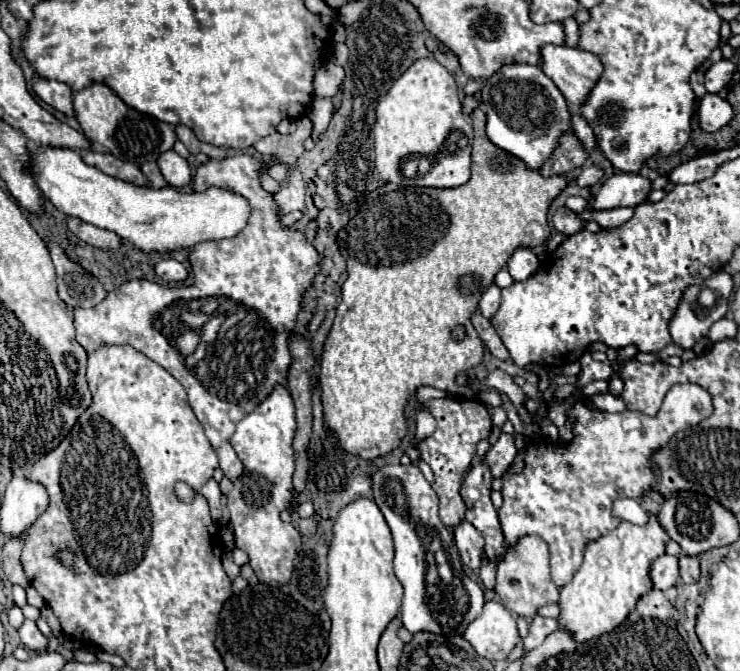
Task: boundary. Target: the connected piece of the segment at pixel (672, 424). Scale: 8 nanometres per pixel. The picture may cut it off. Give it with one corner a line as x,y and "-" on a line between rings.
675,384
667,392
657,416
647,416
647,414
639,414
631,410
609,414
609,412
587,406
583,400
575,402
567,414
569,420
575,420
571,426
573,440
567,444
543,442
543,440
531,442
527,444
525,450
521,450
515,456
509,470
501,476
503,506
499,508
499,520
501,520
505,540
511,546
515,546
515,542
519,542
519,538
527,534
535,534
543,538
543,542
547,542
549,552
551,552
551,562
549,562
551,578
557,588
565,586
583,562
585,542
589,542
591,538
599,534
605,534
607,526
617,526
619,518
615,518
611,512
613,500
615,498
633,498
633,500
643,498
657,484
657,476
653,472
653,454
661,450
663,446
667,446
673,434
677,434
679,430
697,426
701,420
709,418
711,412
713,412
711,396
707,390
703,390
697,384

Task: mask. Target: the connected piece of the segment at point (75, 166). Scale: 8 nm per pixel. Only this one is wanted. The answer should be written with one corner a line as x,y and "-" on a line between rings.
39,146
37,150
31,148
29,154
29,174
35,178
41,194
59,212
111,230
143,252
171,252
205,240
233,238
245,228
249,218
247,200
223,188
209,188
205,192
177,192
171,186
161,190
143,188
85,164
81,154
71,148

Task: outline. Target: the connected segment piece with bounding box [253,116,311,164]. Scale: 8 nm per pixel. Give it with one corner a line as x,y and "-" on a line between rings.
301,116
299,118
299,128
289,134
289,136
283,136
279,132
273,132
265,138
261,138
259,142
255,142
255,150
259,154
265,154
265,156
271,156
275,158
277,162
285,164
285,162
291,162
295,164
297,158
305,152
303,150
303,142
311,136
311,120
307,116

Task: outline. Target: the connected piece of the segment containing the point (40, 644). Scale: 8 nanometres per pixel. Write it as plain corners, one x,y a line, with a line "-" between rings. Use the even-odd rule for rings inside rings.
25,620
21,624
19,636
21,636
21,642
31,650
45,650
47,648
47,638
39,632
39,628
33,620

